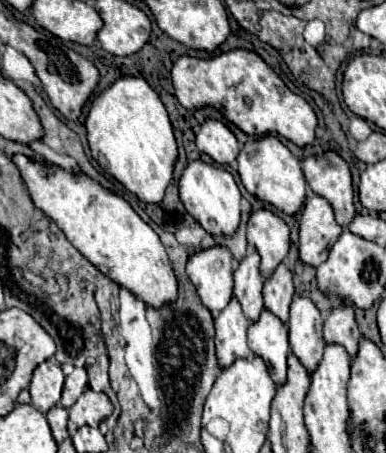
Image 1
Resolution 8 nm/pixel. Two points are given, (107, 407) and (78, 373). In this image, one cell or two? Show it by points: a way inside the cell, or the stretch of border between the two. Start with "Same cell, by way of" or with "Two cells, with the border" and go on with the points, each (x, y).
Two cells, with the border (68, 409), (71, 409), (71, 406), (73, 406), (73, 404), (77, 402), (79, 396), (81, 396), (81, 394), (83, 394), (83, 392), (88, 387)

